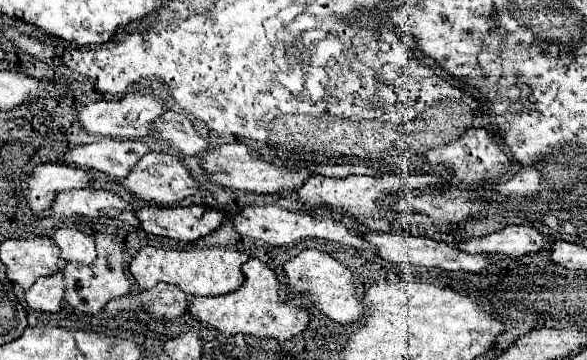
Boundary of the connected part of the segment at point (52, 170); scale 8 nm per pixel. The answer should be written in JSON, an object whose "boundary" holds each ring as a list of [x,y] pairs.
{"boundary":[[[38,165],[32,173],[32,179],[28,183],[28,203],[34,211],[44,211],[54,203],[54,195],[58,191],[70,191],[70,189],[86,189],[92,185],[92,177],[88,171],[80,167],[70,165]]]}

